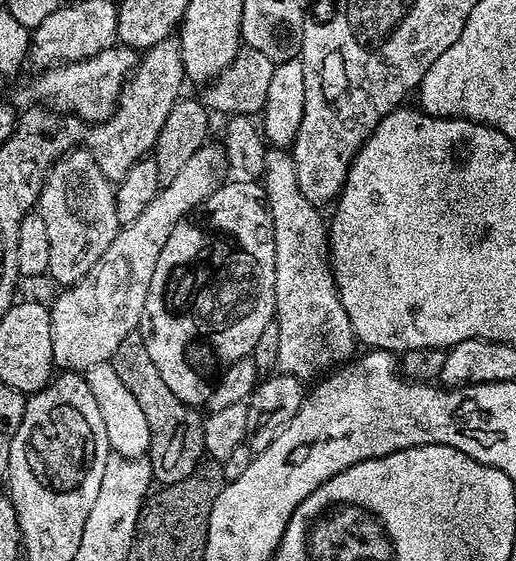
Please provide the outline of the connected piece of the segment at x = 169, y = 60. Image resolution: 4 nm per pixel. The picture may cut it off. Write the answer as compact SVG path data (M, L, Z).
M166 39L146 49L124 83L114 112L106 120L96 123L85 137L86 147L95 155L97 166L101 166L101 170L112 182L123 180L125 174L133 170L135 163L154 149L161 134L161 126L165 126L165 118L169 118L169 110L173 110L181 98L182 92L179 91L183 84L183 54L178 39Z

